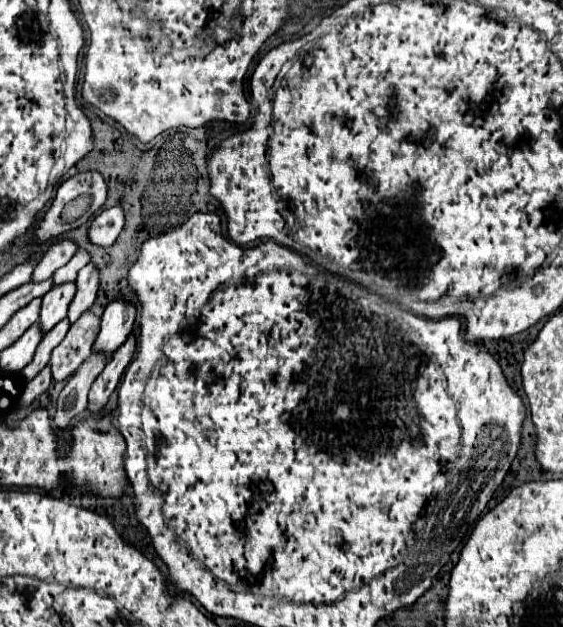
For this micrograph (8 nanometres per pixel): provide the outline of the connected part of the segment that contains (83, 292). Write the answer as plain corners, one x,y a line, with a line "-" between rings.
86,265
80,269
78,277
76,277
76,295
68,307
68,321
74,323
84,311
88,311
96,299
98,293
98,285
100,285
100,275
98,269
94,265

